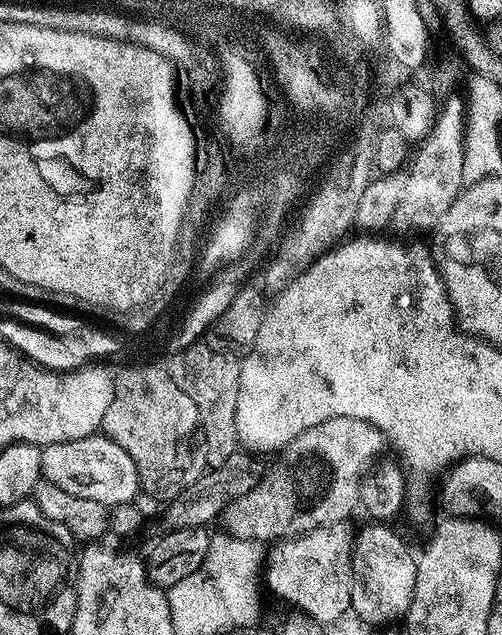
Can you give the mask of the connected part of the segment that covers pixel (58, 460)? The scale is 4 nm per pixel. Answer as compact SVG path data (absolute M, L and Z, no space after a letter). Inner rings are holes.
M104 435L44 446L41 449L41 476L55 483L55 487L63 487L63 491L71 495L95 499L106 507L132 502L139 493L137 468L133 460L117 443Z

